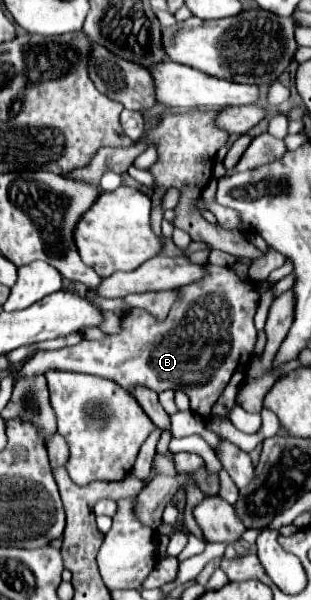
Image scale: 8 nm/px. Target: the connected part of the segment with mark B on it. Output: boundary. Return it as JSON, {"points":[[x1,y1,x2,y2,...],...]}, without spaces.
{"points":[[206,263,206,267,208,267,208,275,204,275,200,283,190,283,188,287,178,289,178,299,164,321,156,321,154,317,142,317,144,315,142,309,132,309,128,315,124,315,124,323,120,323,118,335,106,335,100,341,82,339,74,347,40,351,22,365,22,369,16,373,16,379,36,377,58,369,58,371,104,377,116,381,126,391,132,391,134,385,144,385,156,393,162,393,166,389,178,389,190,397,190,409,200,417,204,419,228,417,230,409,236,405,236,393,240,381,244,381,248,363,252,361,252,353,256,345,254,313,260,295,254,281,240,279,230,267,220,267,212,263]]}

